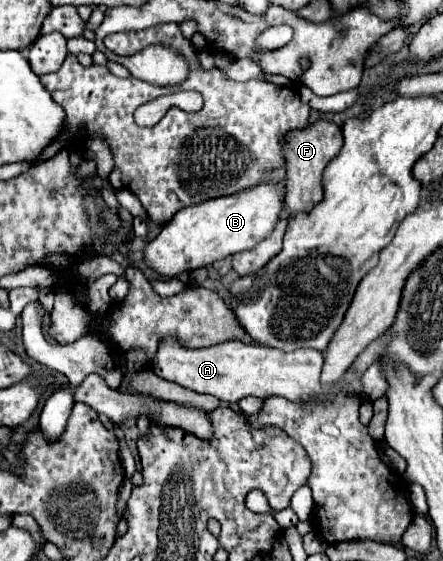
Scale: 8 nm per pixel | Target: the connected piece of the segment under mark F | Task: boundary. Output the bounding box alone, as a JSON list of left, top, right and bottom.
[286,121,342,215]

